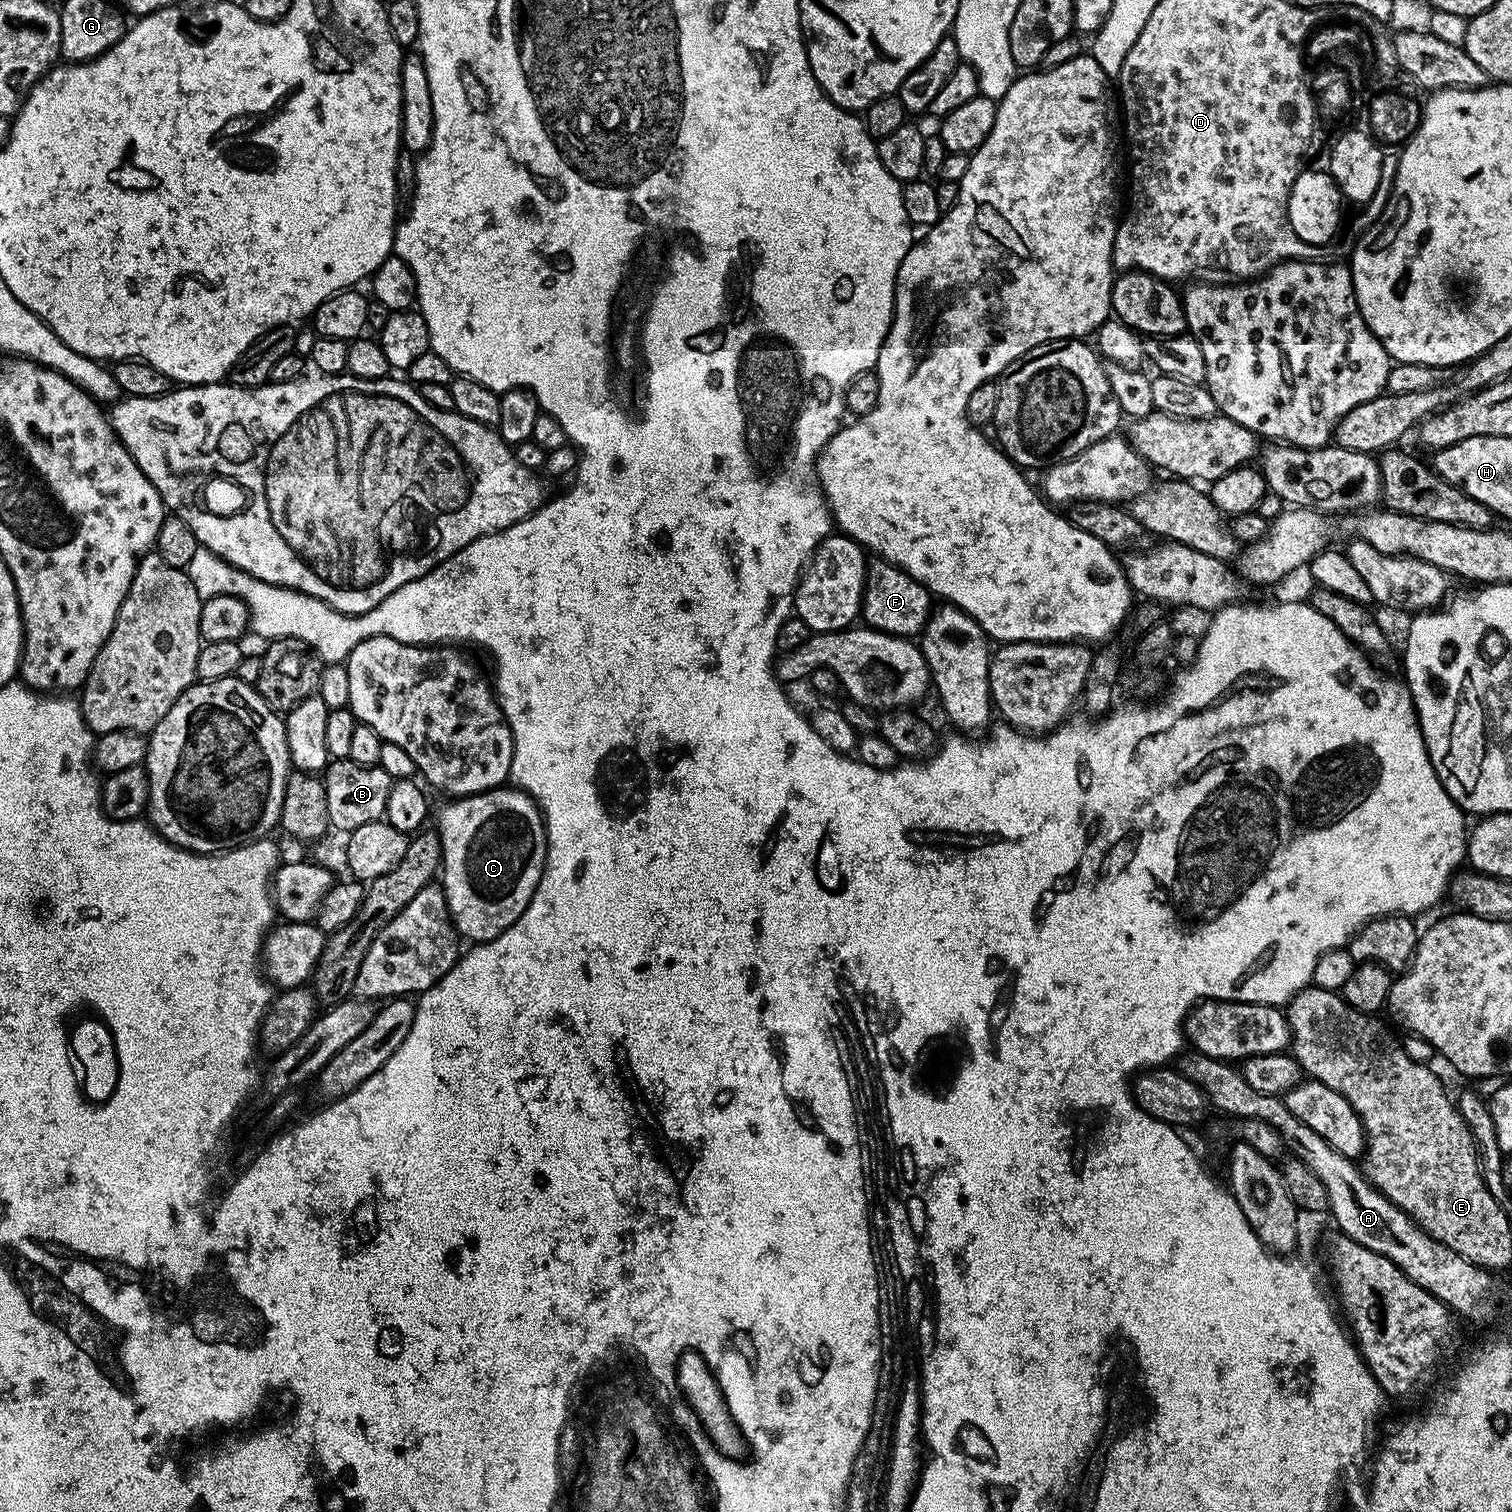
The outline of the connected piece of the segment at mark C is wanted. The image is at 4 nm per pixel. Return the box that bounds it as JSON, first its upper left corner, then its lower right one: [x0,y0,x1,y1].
[438,786,548,942]

